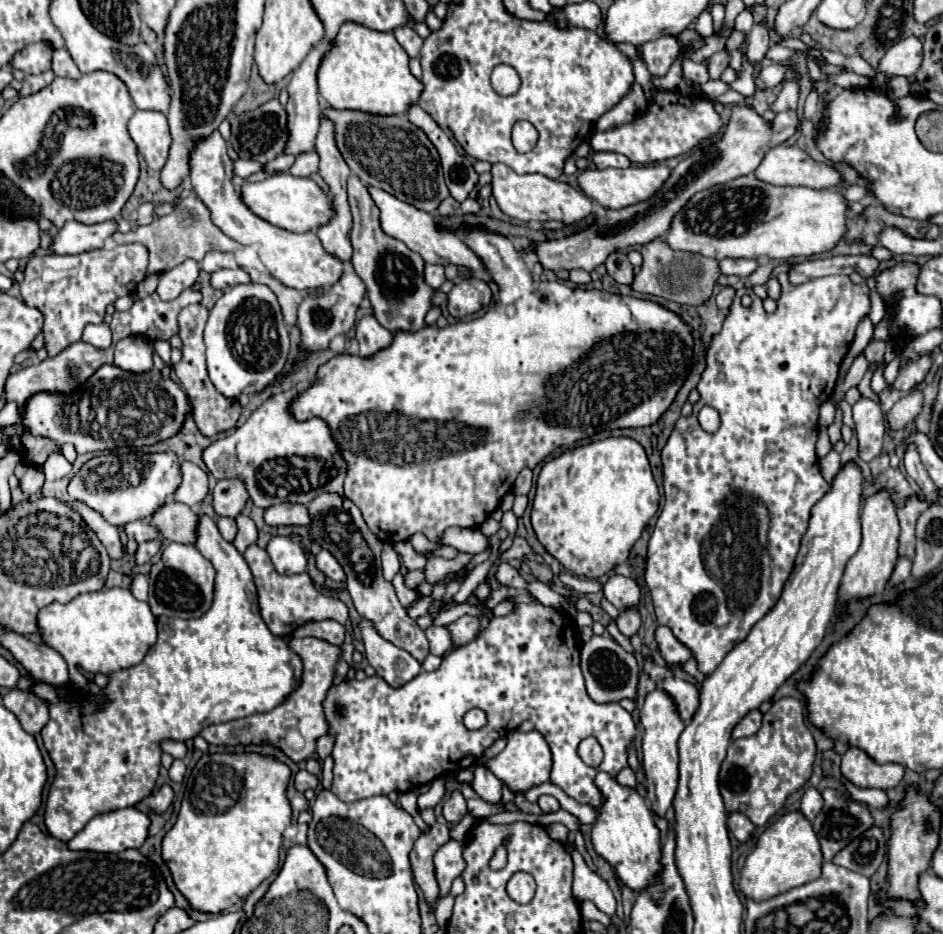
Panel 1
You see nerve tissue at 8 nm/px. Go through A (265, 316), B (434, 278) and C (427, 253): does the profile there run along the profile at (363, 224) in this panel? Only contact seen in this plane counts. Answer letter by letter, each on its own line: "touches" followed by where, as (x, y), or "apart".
A: apart
B: touches (425, 280)
C: touches (386, 233)

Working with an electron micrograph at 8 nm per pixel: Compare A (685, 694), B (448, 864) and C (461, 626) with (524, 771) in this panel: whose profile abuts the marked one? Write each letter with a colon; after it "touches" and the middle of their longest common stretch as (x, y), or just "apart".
A: apart
B: apart
C: apart

